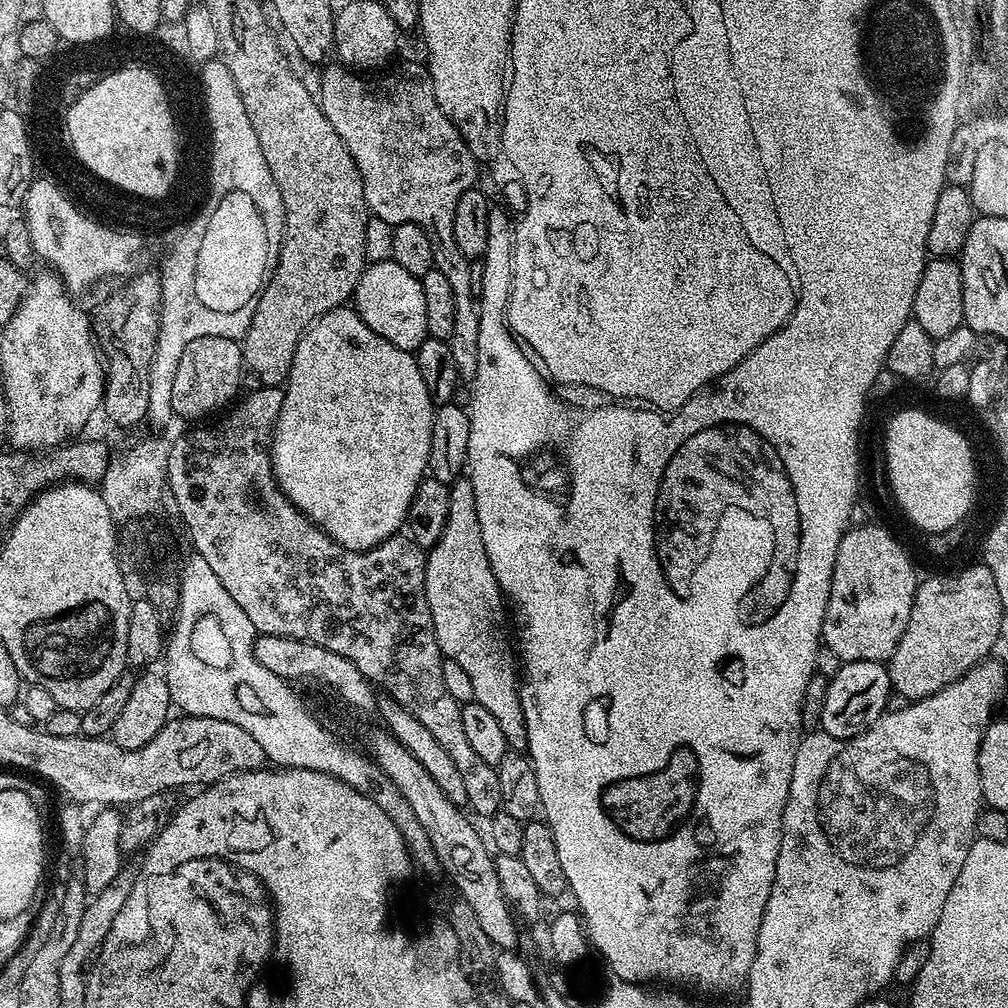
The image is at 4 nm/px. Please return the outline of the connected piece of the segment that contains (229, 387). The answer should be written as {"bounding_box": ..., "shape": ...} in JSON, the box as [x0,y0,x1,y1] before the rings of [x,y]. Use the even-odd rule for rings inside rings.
{"bounding_box":[171,335,244,418],"shape":[[[221,335],[194,338],[183,350],[177,373],[174,374],[171,398],[173,413],[178,418],[200,418],[216,408],[227,407],[239,393],[242,374],[244,375],[244,357],[239,341]]]}

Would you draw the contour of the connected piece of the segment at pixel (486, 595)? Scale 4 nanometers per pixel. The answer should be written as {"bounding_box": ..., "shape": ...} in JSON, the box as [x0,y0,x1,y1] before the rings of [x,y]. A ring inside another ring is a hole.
{"bounding_box":[424,478,528,753],"shape":[[[459,478],[451,483],[448,493],[450,510],[446,510],[446,526],[442,530],[442,538],[438,538],[433,548],[427,549],[424,562],[424,593],[426,602],[430,606],[440,655],[445,660],[453,660],[458,662],[458,666],[462,666],[462,671],[470,677],[475,703],[490,710],[490,715],[498,721],[498,727],[506,737],[509,749],[527,753],[528,735],[526,718],[522,714],[520,701],[522,680],[518,675],[518,656],[514,651],[514,640],[512,644],[511,638],[508,637],[510,620],[509,617],[508,620],[504,617],[506,597],[498,586],[498,578],[494,578],[494,570],[490,570],[490,558],[486,558],[486,546],[482,542],[482,526],[478,526],[478,506],[474,502],[474,486],[466,478]]]}

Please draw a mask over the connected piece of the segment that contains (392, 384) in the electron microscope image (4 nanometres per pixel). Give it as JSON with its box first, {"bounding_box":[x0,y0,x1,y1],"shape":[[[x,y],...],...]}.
{"bounding_box":[272,307,434,552],"shape":[[[355,307],[335,308],[319,316],[302,334],[294,350],[290,374],[283,389],[282,410],[276,413],[276,422],[272,430],[272,474],[276,477],[276,485],[284,491],[288,501],[321,528],[331,540],[355,552],[370,550],[397,535],[405,527],[410,502],[429,471],[434,405],[430,398],[430,390],[426,390],[422,370],[418,370],[415,355],[406,350],[398,350],[398,346],[394,346],[394,342],[386,342],[382,334],[374,334],[374,330],[370,330],[370,326],[362,322]]]}

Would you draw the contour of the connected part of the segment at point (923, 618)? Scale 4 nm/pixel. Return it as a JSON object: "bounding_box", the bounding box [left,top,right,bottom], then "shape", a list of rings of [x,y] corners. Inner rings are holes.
{"bounding_box":[886,562,1002,701],"shape":[[[976,562],[969,568],[964,568],[961,572],[956,572],[953,576],[932,576],[929,580],[921,579],[916,585],[916,593],[914,594],[914,606],[910,610],[910,622],[906,622],[906,630],[902,630],[902,638],[898,642],[898,646],[894,650],[894,654],[889,656],[886,661],[888,677],[892,683],[893,692],[898,694],[906,694],[908,701],[921,700],[930,694],[934,694],[938,690],[942,690],[946,686],[950,686],[950,682],[954,682],[958,678],[962,678],[975,664],[980,664],[984,660],[989,659],[993,655],[992,647],[1001,643],[1000,627],[1002,626],[1002,598],[998,598],[998,586],[994,582],[994,574],[990,574],[990,570],[982,562]]]}

